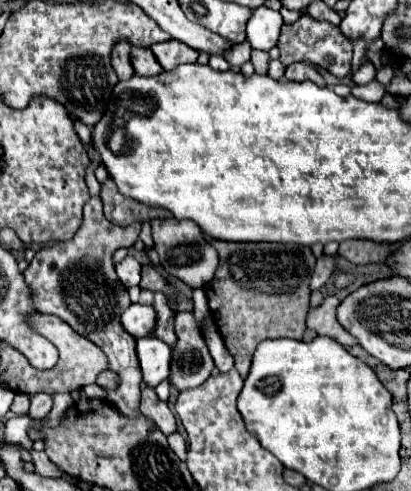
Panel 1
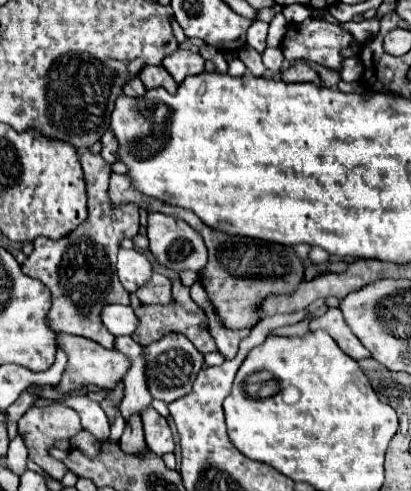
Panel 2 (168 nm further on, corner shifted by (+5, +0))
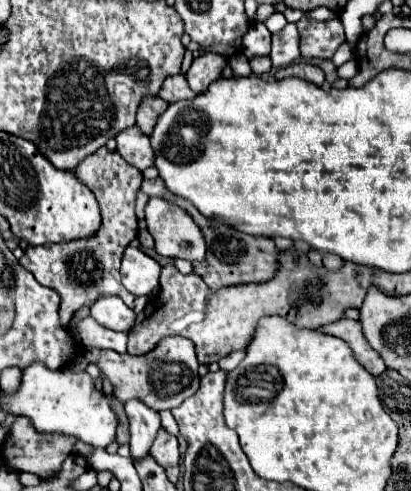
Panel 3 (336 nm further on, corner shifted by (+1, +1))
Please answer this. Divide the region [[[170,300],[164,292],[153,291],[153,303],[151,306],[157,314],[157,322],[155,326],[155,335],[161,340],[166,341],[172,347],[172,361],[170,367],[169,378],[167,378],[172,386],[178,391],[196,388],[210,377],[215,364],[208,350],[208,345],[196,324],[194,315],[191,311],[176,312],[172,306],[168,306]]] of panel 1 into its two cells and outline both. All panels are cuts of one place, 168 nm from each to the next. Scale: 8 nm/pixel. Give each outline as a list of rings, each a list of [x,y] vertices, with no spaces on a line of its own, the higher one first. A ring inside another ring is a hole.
[[[153,291],[153,303],[151,306],[154,307],[154,310],[157,314],[157,322],[155,326],[155,335],[160,337],[161,340],[166,341],[166,344],[169,344],[170,347],[176,345],[177,335],[175,331],[175,313],[172,306],[168,306],[170,300],[164,292]]]
[[[191,311],[175,313],[175,331],[177,343],[167,379],[178,391],[196,388],[211,376],[214,361]]]

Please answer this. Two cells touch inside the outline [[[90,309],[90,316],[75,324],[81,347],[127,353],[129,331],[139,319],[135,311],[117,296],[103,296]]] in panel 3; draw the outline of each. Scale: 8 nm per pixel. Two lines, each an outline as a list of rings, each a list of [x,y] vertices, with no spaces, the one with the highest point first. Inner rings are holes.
[[[103,296],[90,309],[90,316],[97,323],[120,333],[129,334],[139,319],[135,311],[117,296]]]
[[[91,316],[85,317],[75,326],[80,335],[81,347],[111,349],[120,354],[127,353],[128,334],[113,331],[97,323]]]

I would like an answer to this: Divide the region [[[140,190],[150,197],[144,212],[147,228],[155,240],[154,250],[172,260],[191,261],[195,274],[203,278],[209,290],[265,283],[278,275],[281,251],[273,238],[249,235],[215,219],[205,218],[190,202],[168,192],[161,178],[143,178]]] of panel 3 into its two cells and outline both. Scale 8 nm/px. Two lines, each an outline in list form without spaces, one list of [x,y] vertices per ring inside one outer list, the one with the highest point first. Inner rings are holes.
[[[143,178],[140,190],[150,198],[160,198],[168,201],[168,203],[181,206],[195,220],[195,224],[198,225],[205,236],[206,259],[202,262],[192,262],[192,266],[195,274],[203,278],[203,282],[209,287],[209,290],[220,291],[223,287],[265,283],[278,275],[281,251],[275,245],[273,238],[249,235],[242,231],[237,231],[233,227],[226,226],[225,223],[217,222],[215,219],[205,218],[190,202],[168,192],[161,178]]]
[[[149,198],[144,212],[147,228],[155,240],[154,250],[159,255],[172,260],[181,258],[191,262],[202,262],[206,259],[205,236],[184,208],[160,198]]]

